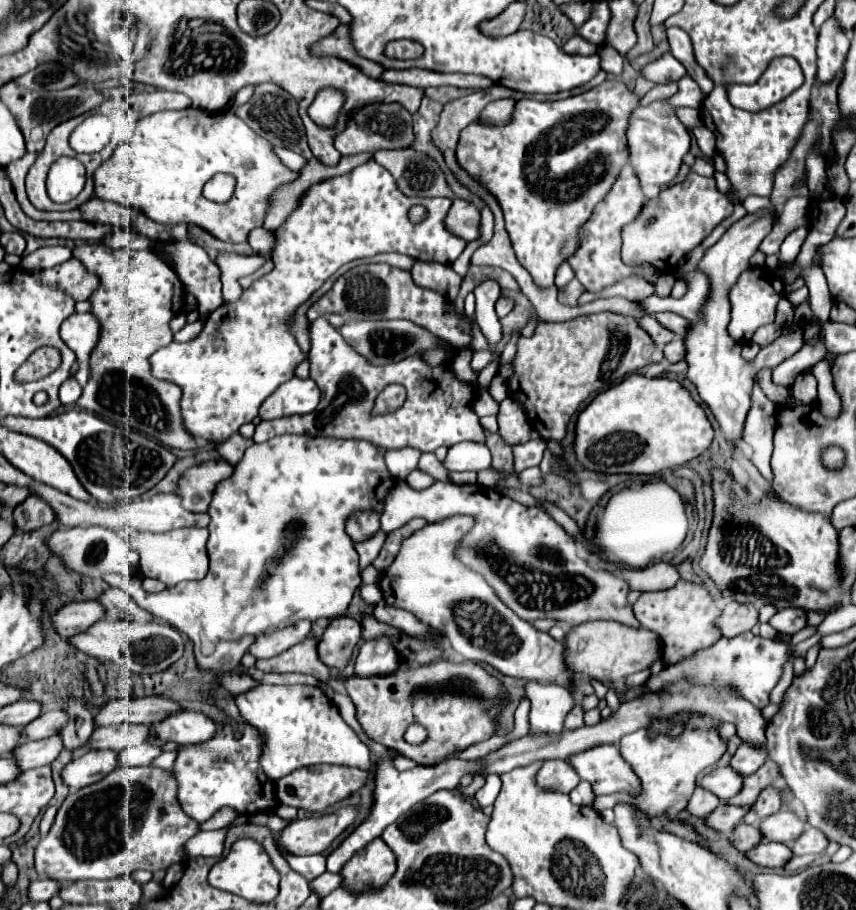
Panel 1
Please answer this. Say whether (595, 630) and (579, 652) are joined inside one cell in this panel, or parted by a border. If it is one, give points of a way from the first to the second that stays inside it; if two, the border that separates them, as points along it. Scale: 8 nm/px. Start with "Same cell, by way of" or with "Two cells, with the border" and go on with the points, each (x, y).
Same cell, by way of (585, 654)

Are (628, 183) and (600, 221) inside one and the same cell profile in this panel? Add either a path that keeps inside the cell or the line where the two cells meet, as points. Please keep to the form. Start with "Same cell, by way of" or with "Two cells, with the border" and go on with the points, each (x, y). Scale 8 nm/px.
Same cell, by way of (625, 199)

